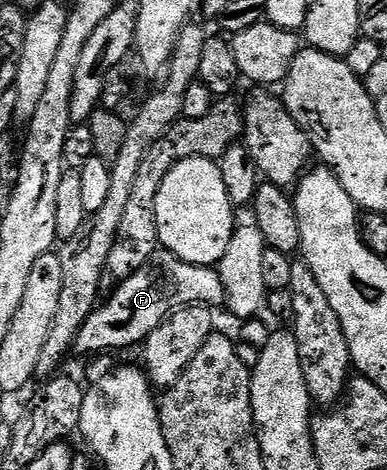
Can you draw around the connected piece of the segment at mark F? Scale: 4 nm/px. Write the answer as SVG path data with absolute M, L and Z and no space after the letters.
M159 248L145 266L119 282L107 298L110 299L107 302L105 299L91 312L88 320L84 320L74 341L74 350L77 353L102 356L107 352L114 352L110 350L126 350L129 346L141 347L146 337L156 332L162 321L176 310L199 304L211 308L218 308L218 305L221 307L226 300L226 289L215 267L182 262L174 254Z

